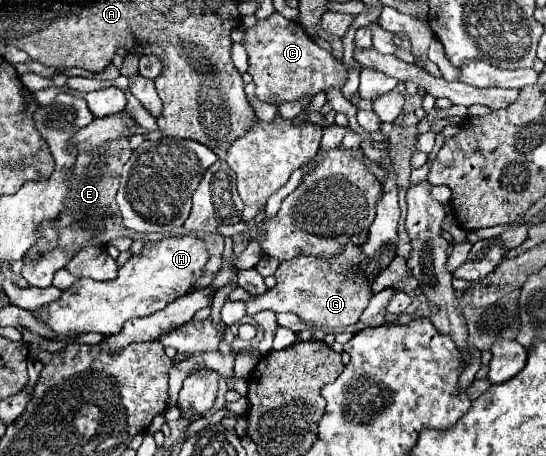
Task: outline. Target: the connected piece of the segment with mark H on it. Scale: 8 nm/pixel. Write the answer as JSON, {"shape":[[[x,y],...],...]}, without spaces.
{"shape":[[[170,236],[160,242],[144,244],[138,256],[132,256],[120,270],[118,278],[110,282],[94,282],[90,278],[76,280],[62,296],[50,304],[34,310],[34,318],[46,324],[52,332],[52,340],[68,340],[74,334],[98,332],[104,336],[118,334],[126,320],[150,316],[166,308],[172,300],[180,296],[182,282],[190,280],[190,286],[202,276],[202,268],[208,262],[208,250],[204,240],[194,236]]]}

